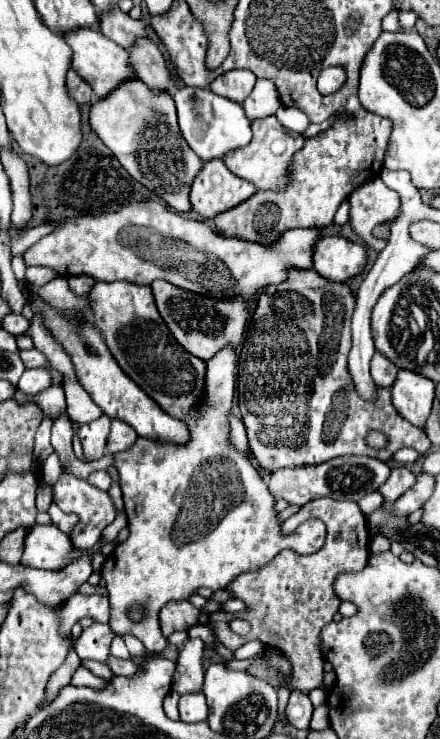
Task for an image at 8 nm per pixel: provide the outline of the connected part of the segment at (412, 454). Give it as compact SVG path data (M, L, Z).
M402 448L394 454L394 460L400 462L400 464L412 464L416 458L418 458L418 452L412 450L412 448Z

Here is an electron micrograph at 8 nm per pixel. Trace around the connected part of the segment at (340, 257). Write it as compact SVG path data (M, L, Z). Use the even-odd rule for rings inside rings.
M340 234L334 236L320 236L312 246L312 262L314 270L328 280L346 282L348 278L362 272L366 264L366 250L364 246L346 240Z

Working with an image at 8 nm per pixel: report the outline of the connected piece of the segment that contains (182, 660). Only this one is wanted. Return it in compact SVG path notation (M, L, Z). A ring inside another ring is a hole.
M190 638L180 650L180 658L176 662L176 674L172 690L178 694L196 694L202 692L204 672L202 672L202 652L204 642L200 638Z

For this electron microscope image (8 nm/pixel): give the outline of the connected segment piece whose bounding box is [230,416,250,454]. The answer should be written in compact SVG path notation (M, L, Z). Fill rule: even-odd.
M232 416L230 426L232 426L232 442L234 442L234 446L236 446L238 450L242 450L242 452L246 452L246 454L248 454L250 450L248 450L248 440L246 440L246 430L244 430L242 420Z

